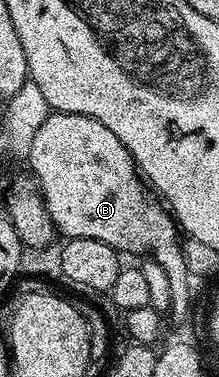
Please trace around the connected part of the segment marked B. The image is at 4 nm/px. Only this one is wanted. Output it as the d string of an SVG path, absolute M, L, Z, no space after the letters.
M51 112L45 124L37 128L37 136L33 136L33 144L27 149L25 158L31 161L30 173L39 183L45 208L56 231L64 239L101 240L101 244L109 244L109 248L124 255L141 254L156 261L169 278L172 292L170 325L171 322L175 326L181 325L191 310L192 282L183 273L187 270L187 262L184 243L179 242L181 230L170 209L141 177L125 144L121 144L101 120L84 114Z

